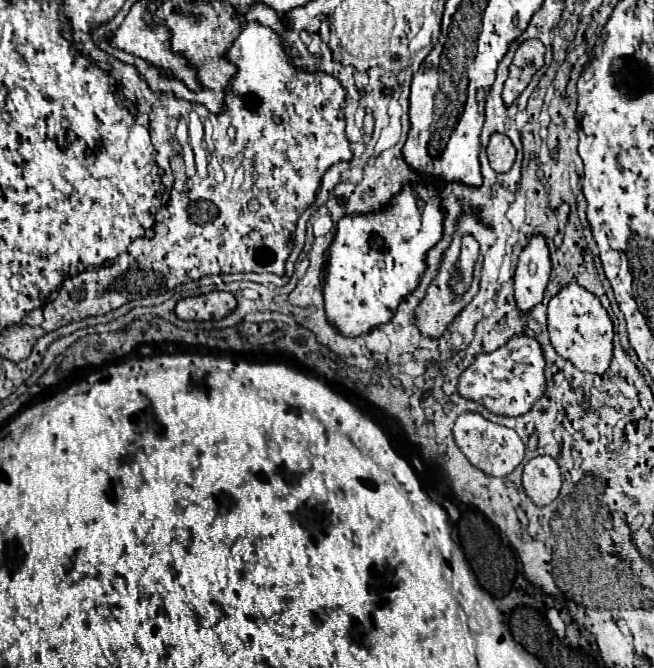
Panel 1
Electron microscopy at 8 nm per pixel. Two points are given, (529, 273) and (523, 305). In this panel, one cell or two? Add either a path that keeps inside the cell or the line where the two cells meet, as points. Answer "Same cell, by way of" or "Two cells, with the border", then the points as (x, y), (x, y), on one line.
Same cell, by way of (521, 293)

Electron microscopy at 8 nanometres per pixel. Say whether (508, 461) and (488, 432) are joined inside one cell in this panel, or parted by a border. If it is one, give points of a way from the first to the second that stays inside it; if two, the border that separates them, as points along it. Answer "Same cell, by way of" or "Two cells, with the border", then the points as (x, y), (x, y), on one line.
Same cell, by way of (507, 433)

